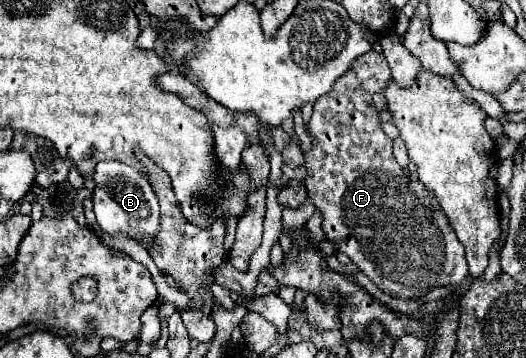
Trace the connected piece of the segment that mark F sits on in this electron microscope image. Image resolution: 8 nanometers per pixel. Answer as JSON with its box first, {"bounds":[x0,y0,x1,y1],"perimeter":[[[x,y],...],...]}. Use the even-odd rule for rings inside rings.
{"bounds":[305,51,469,299],"perimeter":[[[367,51],[363,53],[359,59],[355,59],[351,71],[347,71],[347,75],[343,75],[343,79],[339,79],[339,83],[335,83],[335,87],[319,97],[319,101],[315,101],[313,105],[313,115],[311,115],[311,121],[309,121],[309,131],[311,131],[311,141],[313,141],[313,149],[309,155],[305,155],[305,165],[307,165],[307,177],[305,177],[305,187],[307,187],[307,195],[309,199],[313,201],[313,205],[317,209],[323,211],[323,231],[327,235],[327,239],[335,241],[337,249],[343,251],[383,293],[395,297],[395,299],[419,299],[423,297],[425,293],[429,293],[431,289],[435,287],[457,287],[461,285],[467,277],[469,277],[469,271],[467,271],[467,261],[465,261],[465,251],[463,251],[463,245],[459,243],[455,231],[451,229],[445,213],[441,211],[441,207],[437,205],[433,193],[421,183],[421,181],[413,181],[409,179],[409,175],[397,165],[395,157],[393,157],[393,141],[385,135],[385,131],[379,127],[379,111],[375,109],[373,105],[373,95],[375,93],[383,93],[383,87],[391,83],[391,69],[387,67],[387,61],[383,59],[383,55],[379,55],[377,51]]]}

